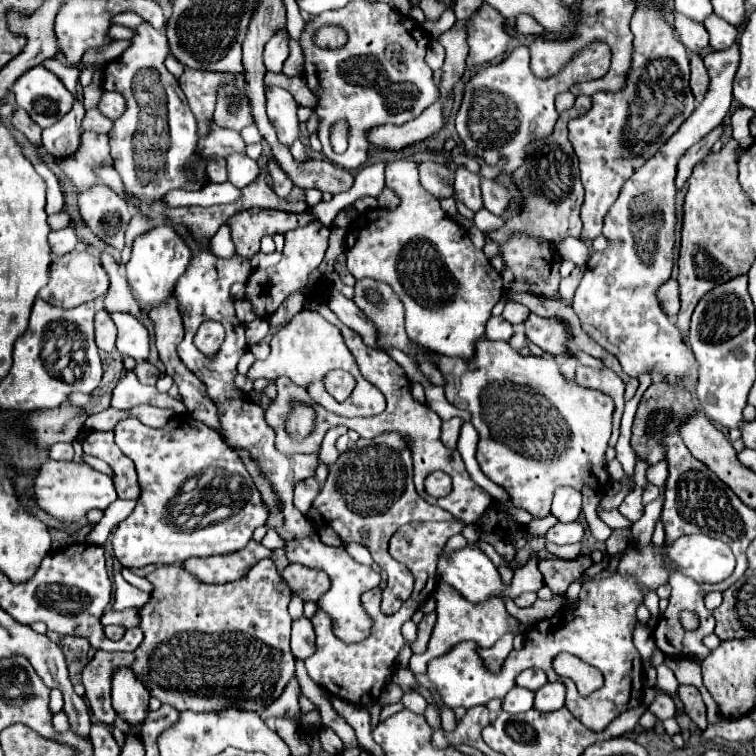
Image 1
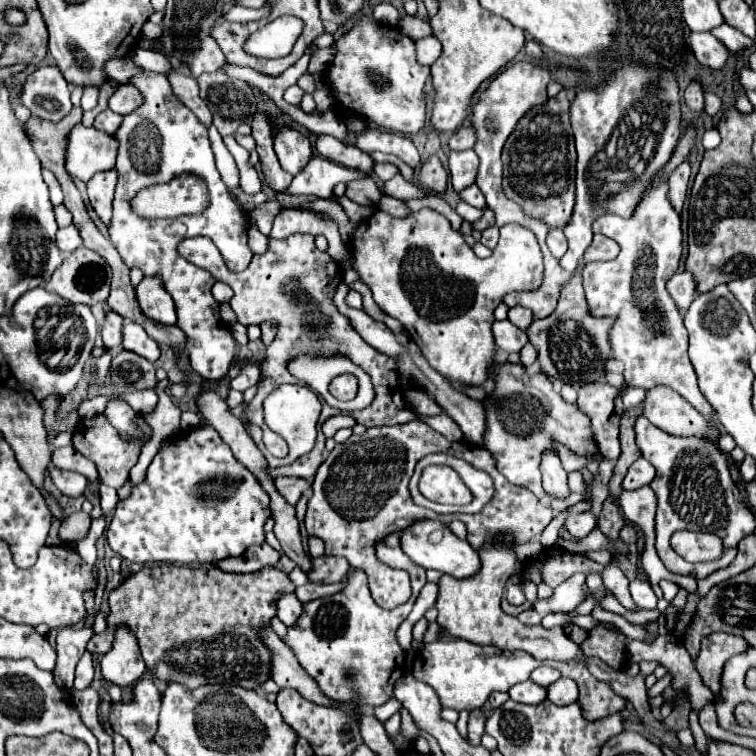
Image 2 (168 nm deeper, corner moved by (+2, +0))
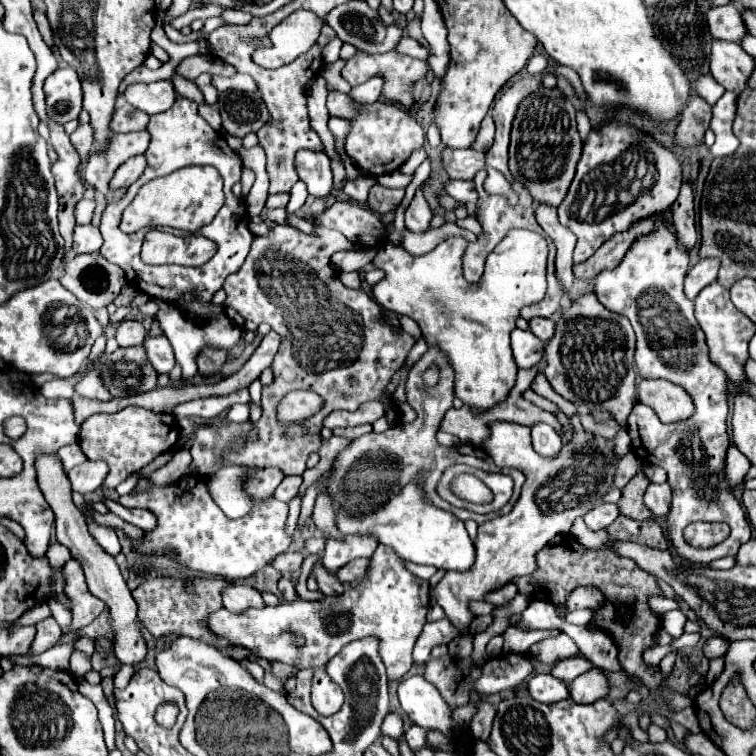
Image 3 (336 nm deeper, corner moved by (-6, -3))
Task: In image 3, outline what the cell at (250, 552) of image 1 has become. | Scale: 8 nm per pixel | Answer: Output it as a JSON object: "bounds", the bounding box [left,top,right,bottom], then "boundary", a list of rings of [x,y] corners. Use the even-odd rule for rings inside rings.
{"bounds":[270,552,304,572],"boundary":[[[282,552],[270,562],[270,566],[280,572],[294,572],[300,568],[302,560],[304,560],[304,556],[300,552]]]}

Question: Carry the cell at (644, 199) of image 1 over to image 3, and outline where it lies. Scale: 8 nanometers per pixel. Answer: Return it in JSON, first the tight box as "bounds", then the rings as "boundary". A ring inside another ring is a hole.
{"bounds":[594,218,752,562],"boundary":[[[660,218],[660,220],[654,220],[654,230],[652,230],[650,234],[642,234],[642,236],[638,236],[638,238],[634,240],[634,244],[628,248],[628,252],[624,254],[624,258],[622,258],[622,262],[618,264],[618,268],[614,268],[614,270],[604,270],[604,272],[600,272],[600,274],[596,276],[596,280],[594,280],[594,294],[596,294],[596,298],[598,298],[608,310],[618,312],[618,314],[626,316],[626,318],[632,322],[634,332],[636,332],[636,356],[634,356],[634,358],[636,358],[638,374],[643,378],[664,379],[674,382],[674,384],[680,384],[691,396],[692,400],[694,400],[694,406],[696,406],[694,418],[690,418],[690,420],[686,420],[686,422],[678,422],[678,424],[660,424],[660,420],[658,420],[652,408],[644,404],[634,405],[628,417],[628,424],[636,424],[636,428],[638,428],[638,438],[640,438],[640,446],[636,448],[638,456],[640,456],[642,460],[646,460],[646,462],[654,462],[654,464],[662,466],[662,468],[668,472],[668,484],[670,484],[670,488],[672,488],[672,506],[670,506],[670,512],[666,514],[668,540],[670,540],[670,544],[674,546],[676,554],[678,554],[684,562],[690,562],[690,546],[688,546],[688,544],[684,542],[684,538],[682,538],[682,528],[684,528],[686,524],[690,524],[690,522],[726,522],[726,524],[730,526],[730,530],[732,530],[732,532],[730,532],[730,538],[724,540],[724,544],[722,544],[722,548],[720,548],[720,556],[716,556],[716,558],[722,558],[722,556],[736,556],[738,548],[740,548],[744,542],[748,542],[748,540],[752,538],[752,528],[750,528],[750,522],[748,522],[748,518],[746,518],[746,512],[744,512],[740,500],[734,496],[734,490],[728,486],[726,476],[724,476],[724,468],[726,468],[726,450],[728,450],[728,446],[730,446],[730,440],[728,440],[728,434],[726,434],[726,416],[728,416],[726,376],[724,376],[724,372],[722,372],[720,368],[714,368],[714,364],[710,364],[710,360],[708,360],[708,356],[706,356],[706,342],[704,342],[704,336],[702,336],[702,328],[698,328],[698,322],[696,322],[696,318],[694,318],[694,302],[688,300],[688,298],[684,296],[684,292],[682,292],[682,282],[684,282],[686,272],[688,272],[688,250],[680,246],[678,236],[676,236],[676,232],[672,230],[672,226],[666,224],[666,220]]]}

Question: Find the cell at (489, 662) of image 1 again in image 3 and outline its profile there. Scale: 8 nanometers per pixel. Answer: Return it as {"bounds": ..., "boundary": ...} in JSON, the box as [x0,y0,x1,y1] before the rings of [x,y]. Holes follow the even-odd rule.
{"bounds":[558,586,606,618],"boundary":[[[580,586],[580,588],[572,590],[572,592],[566,596],[566,600],[564,600],[564,604],[562,604],[562,610],[558,610],[558,616],[564,618],[568,612],[578,610],[578,608],[596,610],[596,608],[600,608],[600,606],[604,604],[604,600],[606,600],[606,596],[604,596],[602,590],[592,588],[592,586],[584,586],[584,588]]]}

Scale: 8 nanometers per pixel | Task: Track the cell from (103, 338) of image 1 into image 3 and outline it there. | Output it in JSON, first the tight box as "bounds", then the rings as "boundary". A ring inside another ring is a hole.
{"bounds":[116,320,146,348],"boundary":[[[124,320],[124,322],[120,322],[118,328],[116,328],[116,340],[118,340],[118,344],[120,344],[122,348],[142,344],[144,334],[146,334],[144,326],[142,326],[140,322],[136,322],[136,320]]]}

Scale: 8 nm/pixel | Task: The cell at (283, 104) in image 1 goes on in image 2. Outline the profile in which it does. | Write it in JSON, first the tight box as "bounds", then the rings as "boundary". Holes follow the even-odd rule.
{"bounds":[274,127,314,175],"boundary":[[[282,127],[274,139],[274,149],[276,155],[280,159],[280,165],[284,171],[298,175],[308,161],[314,157],[310,139],[306,135],[302,135],[300,131]]]}

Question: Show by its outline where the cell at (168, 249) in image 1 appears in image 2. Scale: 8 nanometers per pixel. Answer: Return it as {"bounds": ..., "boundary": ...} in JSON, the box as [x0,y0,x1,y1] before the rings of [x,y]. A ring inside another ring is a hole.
{"bounds":[136,277,176,325],"boundary":[[[144,277],[136,287],[140,309],[146,317],[162,325],[176,325],[176,309],[158,277]]]}

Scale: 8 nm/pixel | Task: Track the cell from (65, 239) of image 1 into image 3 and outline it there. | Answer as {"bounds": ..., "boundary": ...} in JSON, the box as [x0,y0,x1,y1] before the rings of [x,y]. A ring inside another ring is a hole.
{"bounds":[72,224,102,254],"boundary":[[[88,224],[88,226],[78,226],[74,230],[74,242],[72,242],[74,254],[98,252],[100,246],[102,246],[102,236],[100,236],[100,230],[96,226]]]}

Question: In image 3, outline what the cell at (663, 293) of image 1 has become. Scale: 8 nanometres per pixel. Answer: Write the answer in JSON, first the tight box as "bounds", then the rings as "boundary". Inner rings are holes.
{"bounds":[684,258,718,300],"boundary":[[[706,258],[700,260],[688,274],[684,280],[684,294],[694,300],[702,288],[706,288],[708,284],[712,284],[716,280],[718,274],[718,260],[716,258]]]}

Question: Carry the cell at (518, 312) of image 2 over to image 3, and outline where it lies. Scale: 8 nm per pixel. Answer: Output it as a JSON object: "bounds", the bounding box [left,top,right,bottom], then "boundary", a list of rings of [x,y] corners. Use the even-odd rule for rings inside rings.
{"bounds":[528,318,554,342],"boundary":[[[534,318],[528,324],[530,324],[530,332],[538,336],[542,342],[550,340],[550,336],[554,334],[554,320],[550,318]]]}

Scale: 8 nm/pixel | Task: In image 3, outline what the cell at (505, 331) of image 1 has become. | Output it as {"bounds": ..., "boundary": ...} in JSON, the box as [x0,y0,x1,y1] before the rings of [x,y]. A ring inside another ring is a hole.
{"bounds":[512,330,542,368],"boundary":[[[512,330],[512,352],[518,368],[532,368],[542,358],[542,342],[530,330]]]}

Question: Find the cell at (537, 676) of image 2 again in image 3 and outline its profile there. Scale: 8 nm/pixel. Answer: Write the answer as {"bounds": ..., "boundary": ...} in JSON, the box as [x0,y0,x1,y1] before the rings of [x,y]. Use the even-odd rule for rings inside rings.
{"bounds":[550,658,592,684],"boundary":[[[572,658],[572,660],[562,660],[562,662],[554,664],[554,668],[550,670],[550,674],[556,676],[558,680],[570,684],[576,676],[584,674],[590,668],[592,668],[592,664],[588,660],[584,660],[584,658]]]}

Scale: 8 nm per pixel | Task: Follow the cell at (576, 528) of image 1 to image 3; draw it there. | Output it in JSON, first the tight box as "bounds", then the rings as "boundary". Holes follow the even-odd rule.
{"bounds":[584,504,620,530],"boundary":[[[600,504],[584,516],[584,522],[590,530],[602,530],[602,528],[608,528],[618,518],[618,514],[620,512],[616,504]]]}

